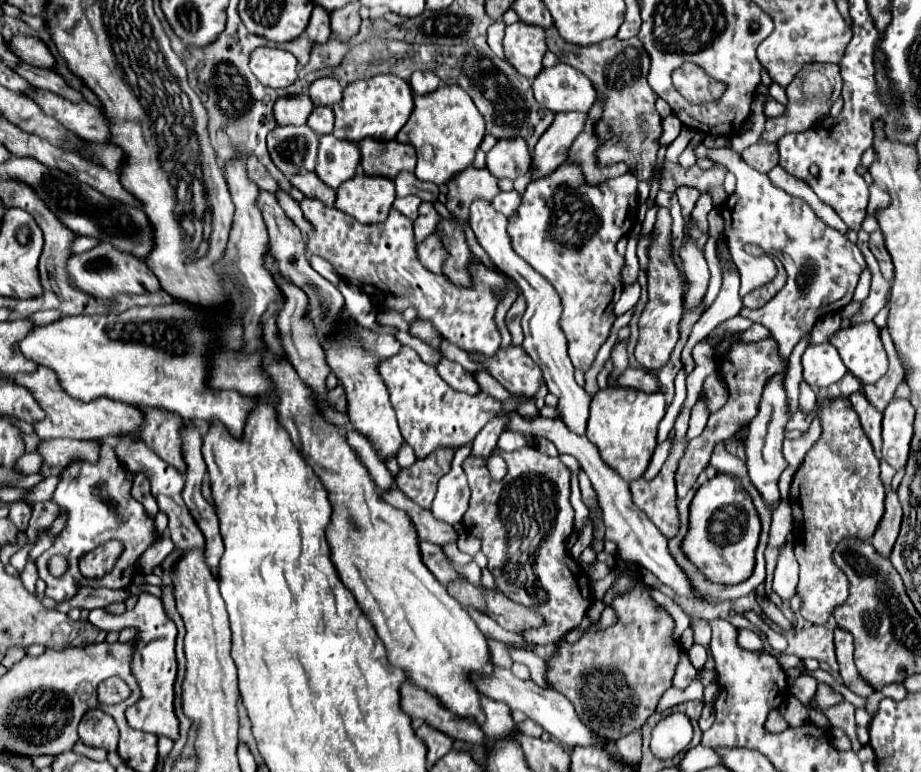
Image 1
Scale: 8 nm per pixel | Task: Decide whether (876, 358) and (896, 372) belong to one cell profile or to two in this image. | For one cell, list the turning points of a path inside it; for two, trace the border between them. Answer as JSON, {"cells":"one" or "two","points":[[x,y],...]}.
{"cells":"two","points":[[865,384],[872,384],[878,381],[889,369],[889,361],[880,337],[880,331]]}

